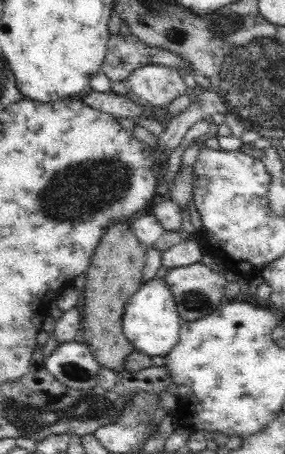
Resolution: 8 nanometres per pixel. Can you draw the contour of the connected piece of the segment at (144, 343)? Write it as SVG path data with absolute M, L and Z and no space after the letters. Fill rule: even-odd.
M152 278L143 282L135 294L129 296L123 316L123 333L129 339L136 351L148 356L167 355L179 339L182 318L177 312L175 296L170 292L166 281Z

